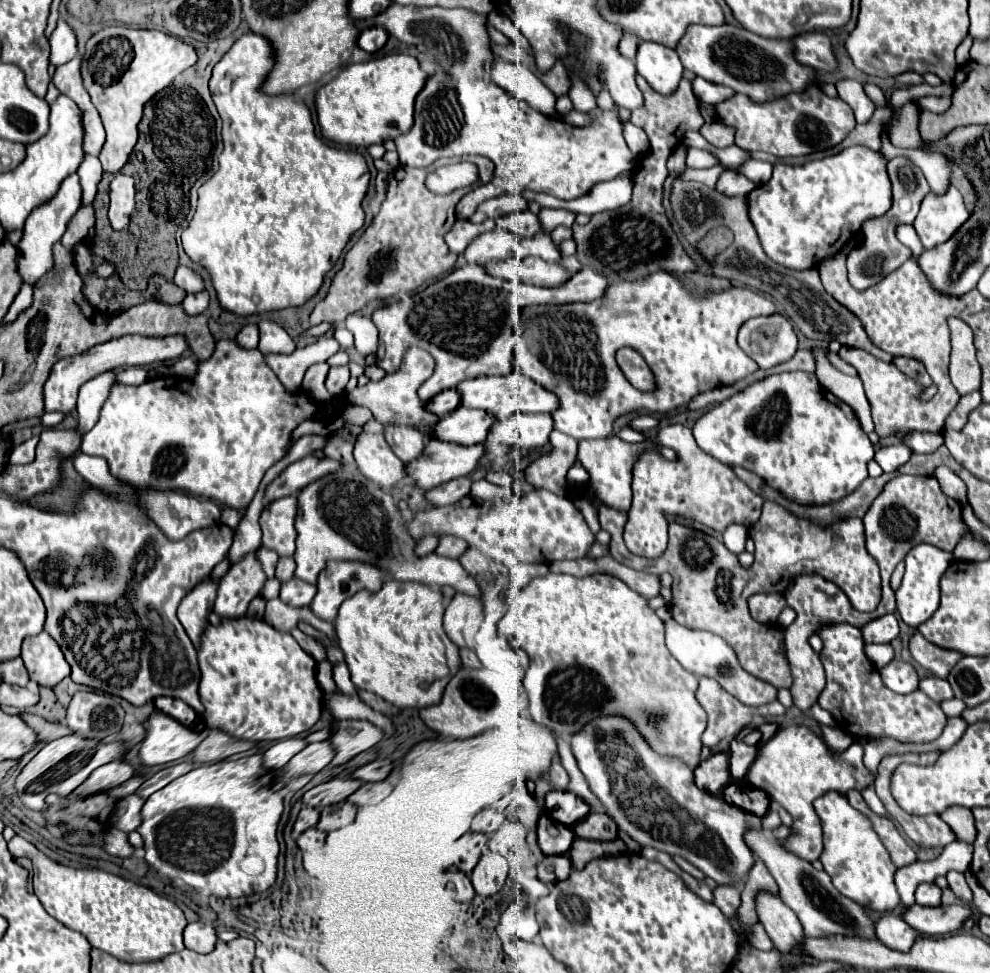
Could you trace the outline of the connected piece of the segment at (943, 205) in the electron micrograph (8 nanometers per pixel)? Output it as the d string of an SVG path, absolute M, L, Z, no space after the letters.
M952 187L944 197L932 197L932 193L924 197L920 213L914 221L914 229L924 249L932 249L946 243L964 225L964 221L968 221L968 217L970 213L960 191Z

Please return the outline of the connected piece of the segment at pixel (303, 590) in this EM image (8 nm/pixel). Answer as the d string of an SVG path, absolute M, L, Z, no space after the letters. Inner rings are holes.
M296 577L282 583L282 589L280 589L280 599L292 607L308 605L314 599L314 595L316 595L316 585L310 585Z

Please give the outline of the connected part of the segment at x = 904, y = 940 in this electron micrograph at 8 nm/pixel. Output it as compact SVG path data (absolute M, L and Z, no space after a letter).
M892 913L882 915L874 923L874 931L876 939L884 941L884 945L890 949L908 949L908 945L912 945L912 941L918 937L918 933L902 917Z

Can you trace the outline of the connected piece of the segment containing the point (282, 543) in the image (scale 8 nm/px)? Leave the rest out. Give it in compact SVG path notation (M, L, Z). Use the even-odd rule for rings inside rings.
M296 495L282 497L264 507L260 515L262 547L276 551L280 557L294 555L296 551L296 527L294 527L296 511Z

